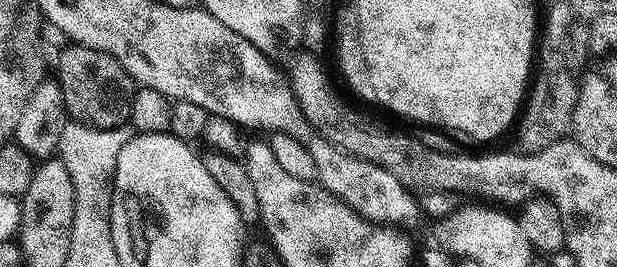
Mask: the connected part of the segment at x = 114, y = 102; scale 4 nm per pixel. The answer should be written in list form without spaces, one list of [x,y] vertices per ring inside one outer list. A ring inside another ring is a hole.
[[[65,46],[56,54],[57,74],[55,80],[61,89],[65,112],[74,121],[81,121],[96,129],[110,129],[128,122],[131,103],[138,86],[133,76],[114,57],[91,47]]]

